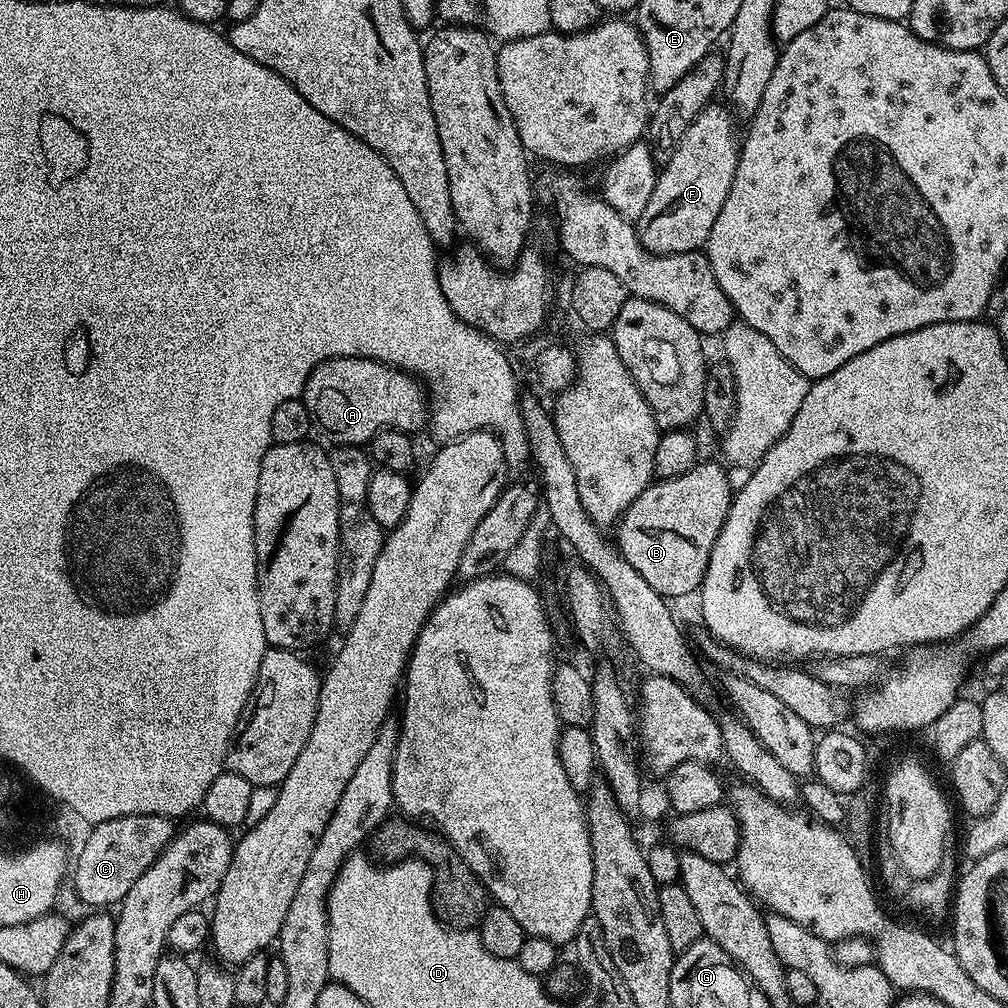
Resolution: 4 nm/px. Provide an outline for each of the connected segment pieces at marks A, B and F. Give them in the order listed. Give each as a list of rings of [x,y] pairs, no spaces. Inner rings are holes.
[[[336,356],[319,364],[306,382],[302,399],[315,427],[325,428],[340,446],[367,445],[385,430],[416,434],[430,420],[430,400],[425,385],[417,377],[393,368],[391,364],[383,364],[380,360],[367,360],[365,356]]]
[[[697,462],[690,470],[686,470],[686,474],[678,474],[678,478],[657,479],[649,484],[647,490],[620,517],[615,529],[615,543],[630,566],[634,566],[634,570],[638,570],[638,574],[642,574],[642,578],[646,578],[646,582],[658,590],[658,594],[665,598],[688,596],[691,592],[693,595],[704,580],[714,544],[728,517],[733,495],[732,483],[723,467],[720,469],[716,464]]]
[[[713,102],[704,107],[686,134],[682,134],[670,162],[659,169],[646,210],[634,221],[642,246],[655,256],[701,251],[708,243],[710,230],[714,230],[726,194],[730,194],[741,141],[738,132],[736,136],[733,113],[721,104]]]

